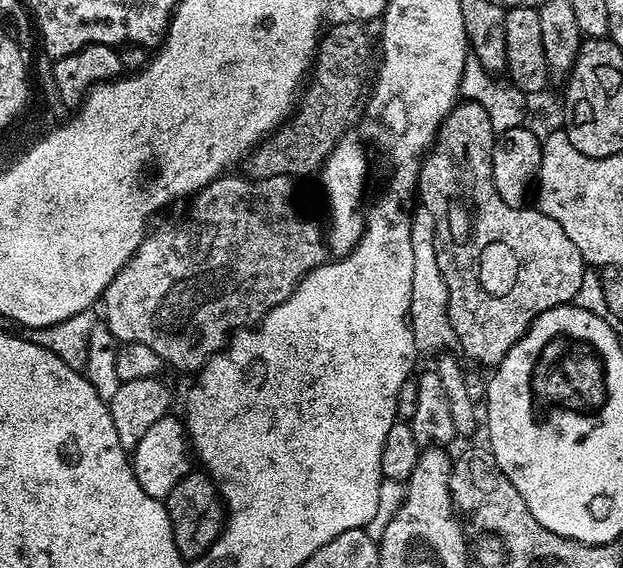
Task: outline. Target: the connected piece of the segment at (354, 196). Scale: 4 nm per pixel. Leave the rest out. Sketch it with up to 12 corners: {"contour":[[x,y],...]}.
{"contour":[[341,140],[318,173],[332,207],[326,243],[336,258],[364,232],[363,146]]}

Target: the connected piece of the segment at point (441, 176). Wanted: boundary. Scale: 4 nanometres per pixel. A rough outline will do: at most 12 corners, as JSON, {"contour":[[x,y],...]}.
{"contour":[[457,103],[420,166],[455,343],[500,364],[586,264]]}

